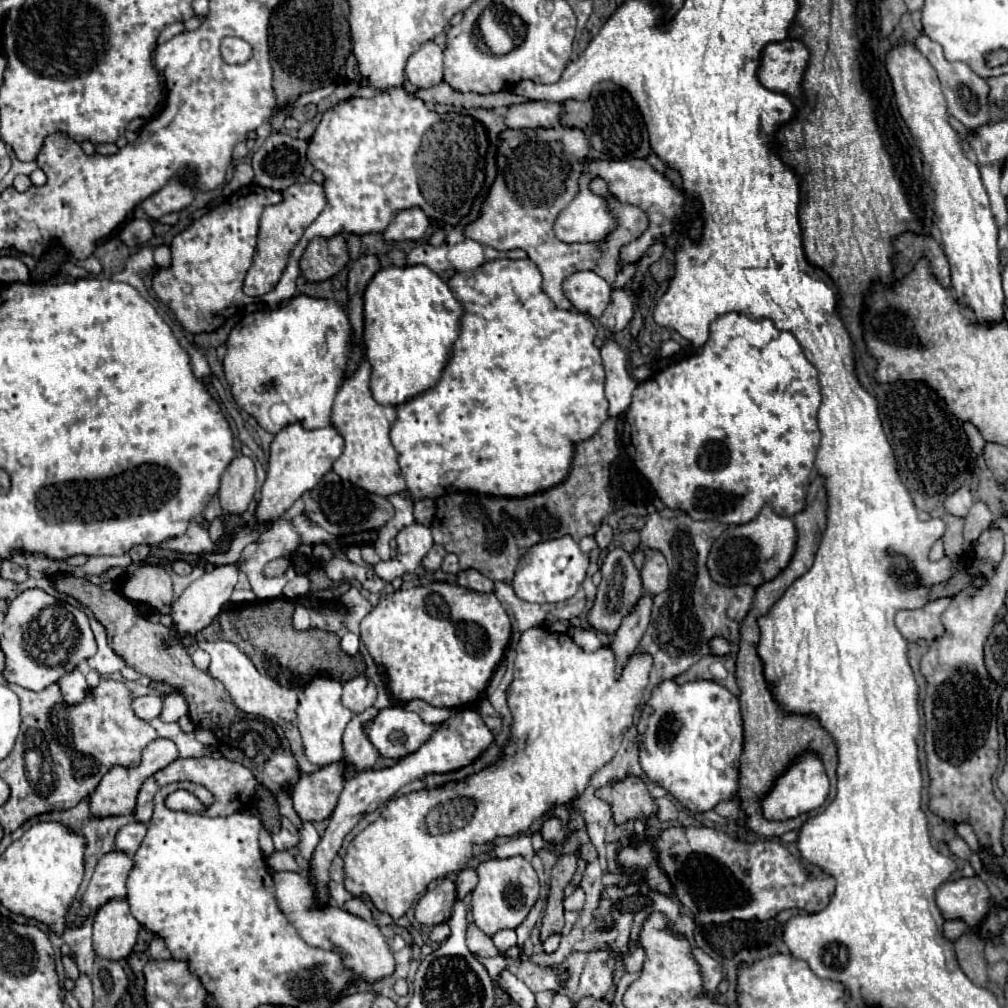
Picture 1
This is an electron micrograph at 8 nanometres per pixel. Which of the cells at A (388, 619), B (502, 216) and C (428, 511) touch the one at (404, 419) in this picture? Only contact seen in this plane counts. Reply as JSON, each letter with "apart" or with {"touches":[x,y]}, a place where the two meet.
{"A":"apart","B":{"touches":[542,288]},"C":{"touches":[424,498]}}

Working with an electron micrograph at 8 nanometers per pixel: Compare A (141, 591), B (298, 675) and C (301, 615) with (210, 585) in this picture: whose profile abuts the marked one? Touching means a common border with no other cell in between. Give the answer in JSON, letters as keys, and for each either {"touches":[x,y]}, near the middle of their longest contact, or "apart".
{"A":{"touches":[172,606]},"B":{"touches":[210,622]},"C":"apart"}

